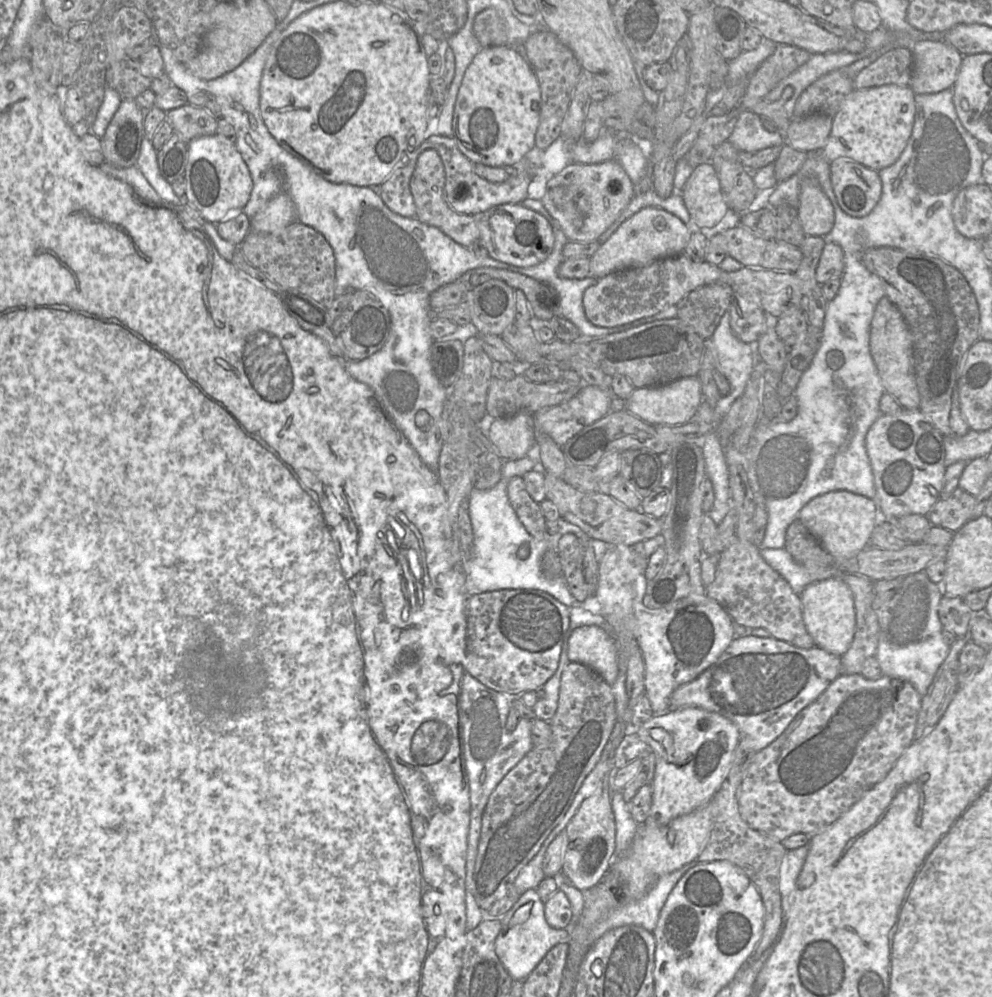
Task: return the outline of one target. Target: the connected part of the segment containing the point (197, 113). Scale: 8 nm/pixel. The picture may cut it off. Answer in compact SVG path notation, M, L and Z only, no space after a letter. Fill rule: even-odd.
M183 105L166 113L167 121L186 143L201 136L217 133L218 120L205 108Z

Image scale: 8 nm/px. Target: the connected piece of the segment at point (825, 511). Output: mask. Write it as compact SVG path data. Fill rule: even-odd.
M846 490L831 491L810 500L799 512L797 519L803 523L835 561L853 557L870 544L871 534L878 522L876 501Z

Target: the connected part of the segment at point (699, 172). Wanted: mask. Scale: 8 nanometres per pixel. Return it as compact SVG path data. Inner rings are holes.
M710 162L695 167L678 193L690 214L693 229L710 230L728 213L719 179Z

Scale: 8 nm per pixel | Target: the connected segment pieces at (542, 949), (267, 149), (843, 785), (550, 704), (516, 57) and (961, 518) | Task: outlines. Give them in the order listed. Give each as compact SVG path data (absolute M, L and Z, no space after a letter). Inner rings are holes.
M535 889L520 894L514 906L501 918L501 931L495 939L495 952L514 981L524 980L558 943L569 943L566 929L552 928L544 916L544 904Z
M282 22L277 25L238 67L213 80L195 77L168 48L156 40L155 46L160 49L164 72L174 86L183 90L188 97L199 92L212 94L220 106L221 117L234 127L235 147L246 163L253 181L250 198L242 211L251 219L273 197L280 193L288 194L295 204L297 221L320 232L333 248L336 261L335 295L342 295L347 289L367 289L376 294L389 311L391 329L384 346L363 360L343 360L343 366L352 378L371 388L387 416L428 468L436 471L441 448L449 433L447 388L438 381L430 366L430 350L434 341L429 330L434 312L430 305L430 295L440 286L457 281L468 270L479 267L505 269L528 276L551 286L557 292L561 316L578 328L581 337L602 337L677 317L677 307L670 306L652 316L615 327L592 324L584 313L583 294L598 279L567 279L558 275L557 269L564 261L562 249L568 239L541 200L527 198L520 204L541 214L550 223L554 234L552 251L537 265L517 267L491 257L480 257L437 227L427 225L417 218L394 213L380 196L381 184L367 187L334 183L309 169L280 146L269 132L260 112L260 81L264 65L273 44L289 24Z
M861 674L839 675L816 700L796 715L778 738L754 754L739 789L738 805L742 819L751 828L781 842L792 834L804 833L811 837L821 832L847 811L865 791L884 777L914 742L916 723L921 705L922 696L908 680L886 675L874 680L866 679Z
M530 453L520 459L505 460L501 471L502 478L493 488L489 490L472 489L468 498L468 514L472 524L474 541L471 555L464 559L463 570L466 575L467 596L501 589L534 589L548 593L570 608L569 627L563 641L558 667L543 687L538 689L538 700L532 707L536 718L548 722L556 712L561 675L570 662L568 648L572 632L576 628L585 625L597 625L611 634L613 629L601 614L592 613L582 607L583 603L578 602L569 592L563 576L547 578L543 574L541 559L548 550L556 549L560 534L550 535L544 532L543 538L532 536L520 522L509 502L507 486L510 479L514 476L522 477L528 471L539 469L542 469L539 460L535 459L535 455ZM522 543L529 546L529 555L525 559L520 559L517 556L517 550Z
M507 44L482 47L464 74L454 107L452 136L473 163L515 165L536 146L540 107L540 85L528 60Z
M957 487L940 498L926 517L932 526L956 532L972 518L975 505L976 498Z

